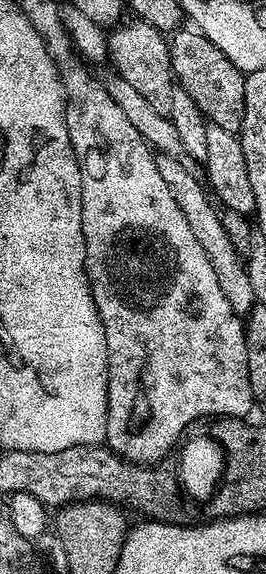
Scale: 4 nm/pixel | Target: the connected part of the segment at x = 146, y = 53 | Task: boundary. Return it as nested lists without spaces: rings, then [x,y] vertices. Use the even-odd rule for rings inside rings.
[[[138,18],[132,21],[124,21],[108,33],[108,59],[114,64],[116,75],[125,78],[150,103],[154,111],[170,117],[173,90],[177,87],[171,66],[170,45],[160,30]]]

